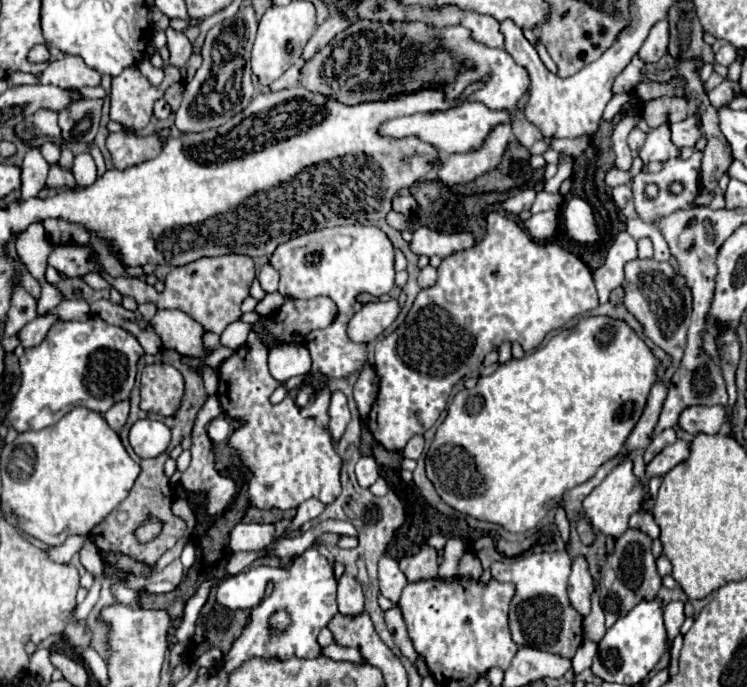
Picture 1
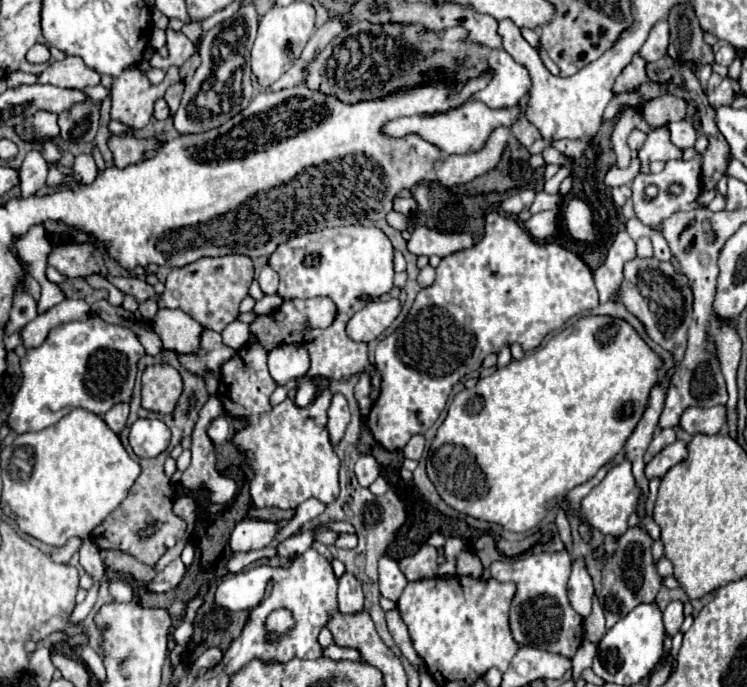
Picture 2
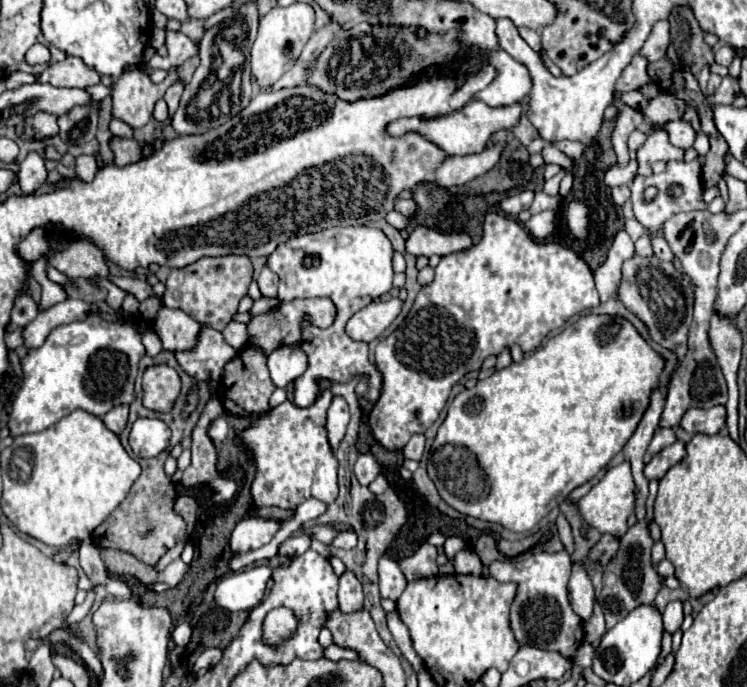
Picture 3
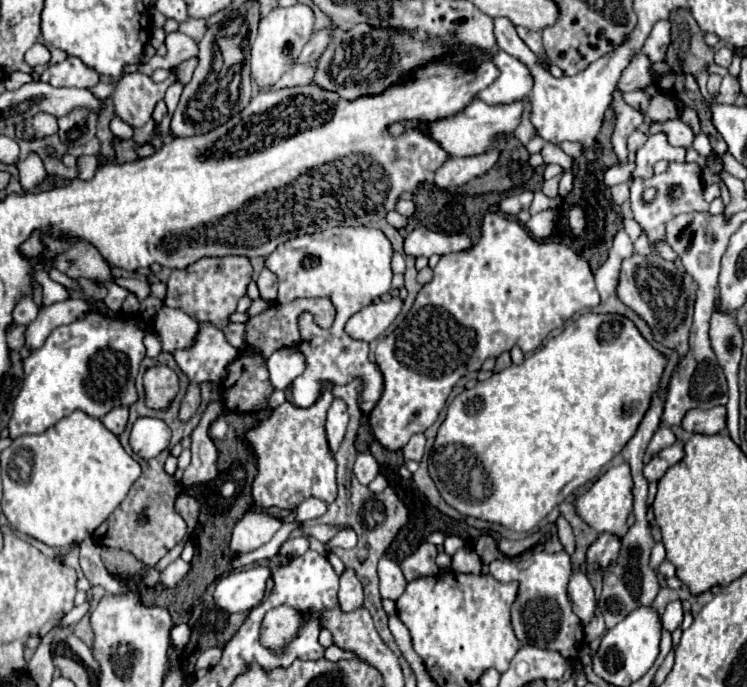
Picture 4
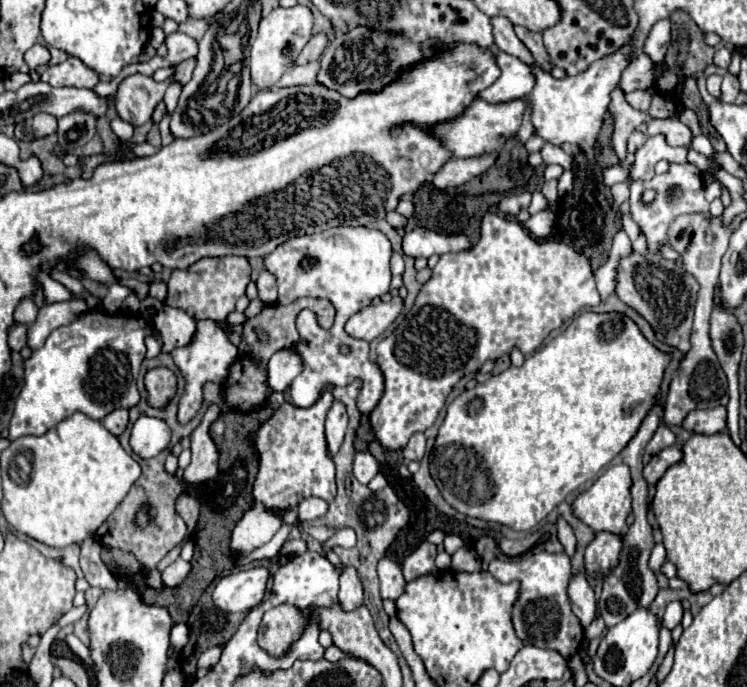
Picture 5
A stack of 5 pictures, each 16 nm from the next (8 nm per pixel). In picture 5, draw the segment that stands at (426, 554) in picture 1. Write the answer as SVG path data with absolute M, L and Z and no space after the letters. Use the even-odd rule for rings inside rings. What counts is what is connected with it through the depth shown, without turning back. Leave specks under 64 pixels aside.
M422 542L404 562L402 562L402 574L406 578L406 582L424 576L424 574L432 574L438 572L434 566L434 558L436 558L436 546L430 542Z

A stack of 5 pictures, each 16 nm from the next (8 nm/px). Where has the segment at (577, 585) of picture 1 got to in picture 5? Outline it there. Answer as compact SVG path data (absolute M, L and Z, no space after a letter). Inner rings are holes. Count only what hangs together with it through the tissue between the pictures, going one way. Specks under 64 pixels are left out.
M574 576L568 586L568 596L570 596L572 612L578 616L580 624L584 628L588 624L592 624L592 620L596 618L596 598L594 598L594 590L592 590L588 578Z

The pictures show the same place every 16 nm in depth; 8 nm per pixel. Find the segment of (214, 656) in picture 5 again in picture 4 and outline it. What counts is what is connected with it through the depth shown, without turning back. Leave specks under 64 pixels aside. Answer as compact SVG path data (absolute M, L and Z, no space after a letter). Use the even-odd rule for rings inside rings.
M208 648L200 654L196 666L198 668L212 668L220 660L220 656L222 656L222 648Z

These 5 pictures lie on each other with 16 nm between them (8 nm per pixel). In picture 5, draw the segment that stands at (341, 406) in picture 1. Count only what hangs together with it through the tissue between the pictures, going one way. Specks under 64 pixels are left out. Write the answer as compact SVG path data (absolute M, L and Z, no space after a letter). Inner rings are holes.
M334 402L326 416L326 442L328 442L330 456L334 456L338 452L338 448L344 440L344 434L346 434L346 426L348 426L346 408L340 402Z

